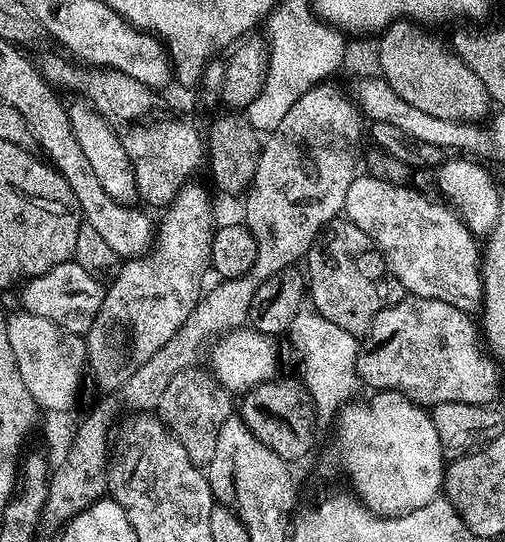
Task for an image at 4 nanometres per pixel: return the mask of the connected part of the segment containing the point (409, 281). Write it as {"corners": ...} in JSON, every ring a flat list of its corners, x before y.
{"corners":[[373,173,355,174,352,185,348,185,348,193,344,193,344,218,356,225,356,229,364,229,364,233,372,237,374,246,382,252,391,275,400,281,403,292,444,301,448,305,456,305,461,311,469,312,470,307,475,308,481,302,484,293,479,240,445,202,433,203,428,196,421,195,410,187,400,186,399,182]]}

